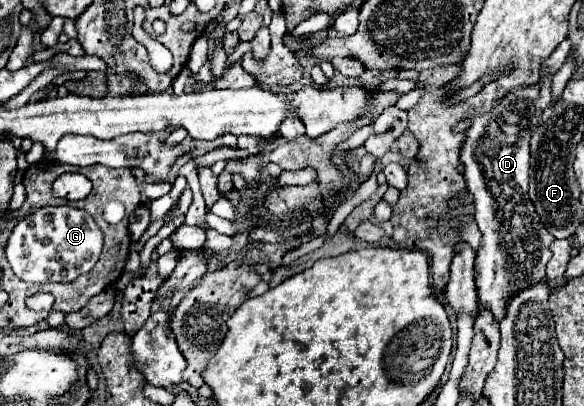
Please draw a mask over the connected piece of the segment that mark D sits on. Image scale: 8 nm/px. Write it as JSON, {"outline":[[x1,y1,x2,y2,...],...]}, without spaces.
{"outline":[[539,85,521,87,505,95,491,113,475,117,461,149,465,185,475,197,475,221,483,233,475,259,477,309,489,311,495,323,503,317,503,307,507,309,507,297,515,297,515,293,545,279,545,265,551,259,549,245,555,241,539,221,527,193,531,159,529,119,535,113,533,103,537,95]]}

